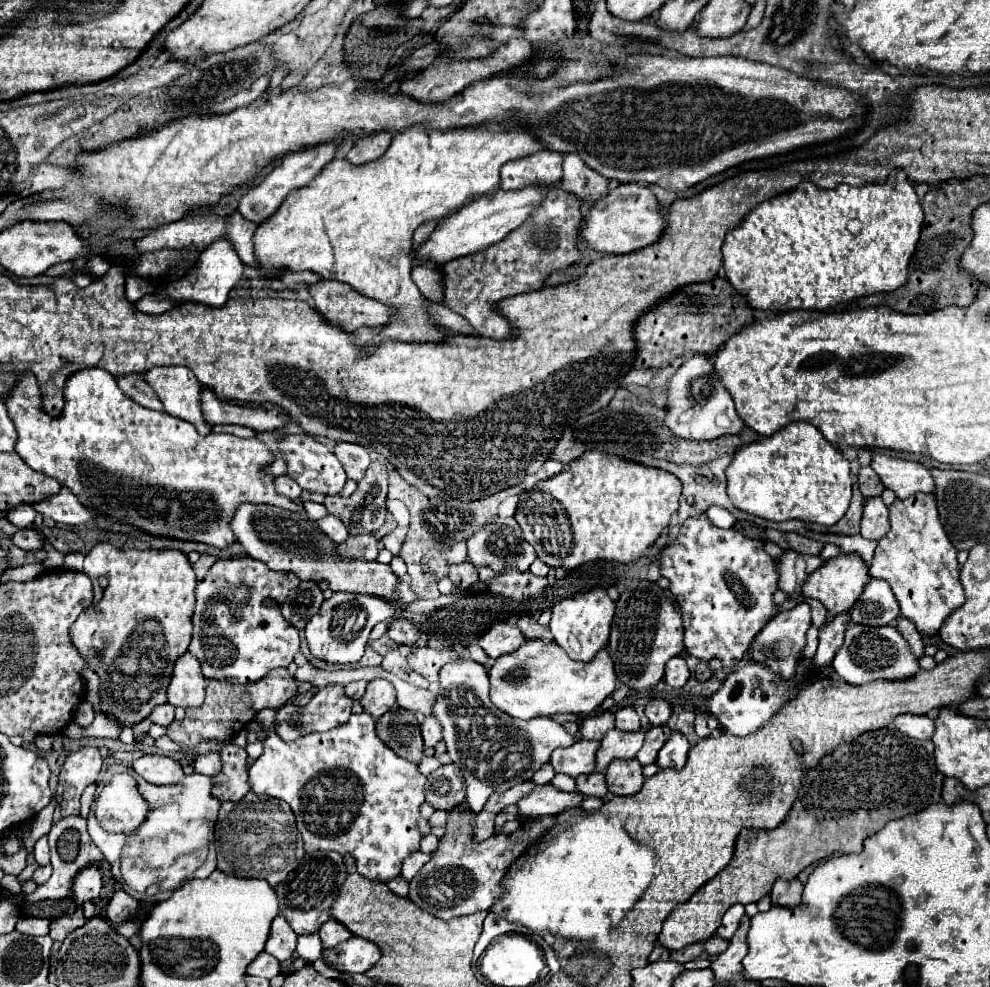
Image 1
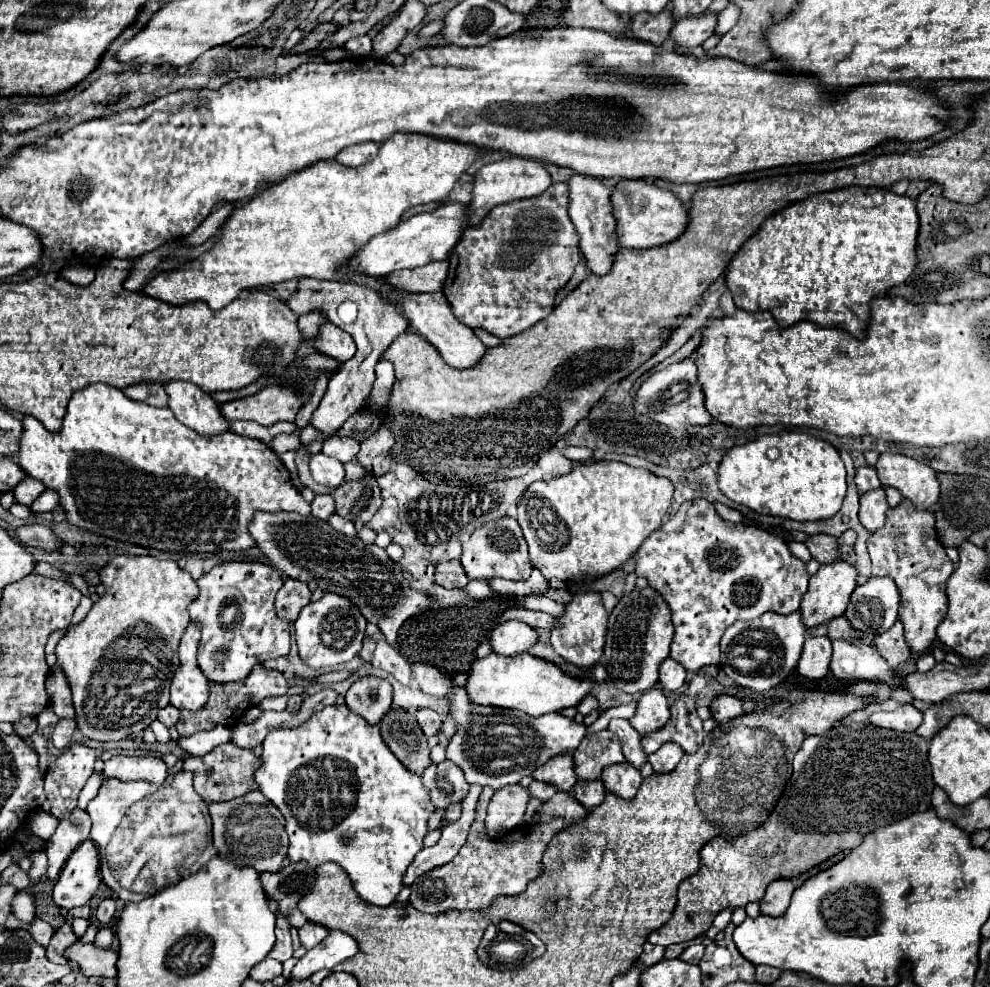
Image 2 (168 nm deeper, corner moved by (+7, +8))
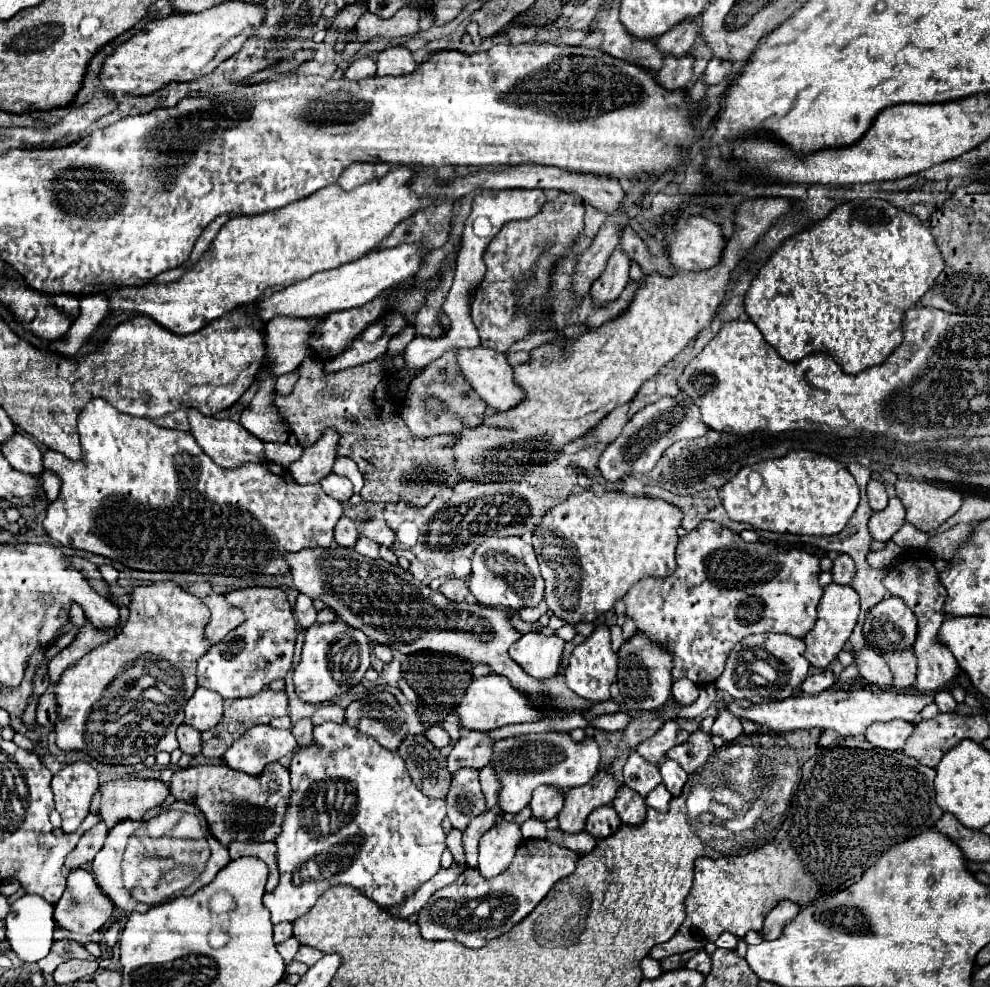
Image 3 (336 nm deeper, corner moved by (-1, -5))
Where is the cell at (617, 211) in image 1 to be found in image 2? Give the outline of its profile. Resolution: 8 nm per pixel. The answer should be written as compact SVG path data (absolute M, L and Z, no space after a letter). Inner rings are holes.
M622 179L612 193L612 209L616 217L620 247L632 249L650 249L672 243L682 235L682 231L688 227L690 221L688 207L672 191L660 189L654 183L646 181Z

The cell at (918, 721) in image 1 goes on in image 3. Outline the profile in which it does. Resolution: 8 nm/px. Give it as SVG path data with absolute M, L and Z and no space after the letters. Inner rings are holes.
M892 720L892 722L886 722L886 724L872 724L872 726L868 726L864 736L876 748L902 750L906 740L908 740L908 736L912 736L914 728L916 726L912 722Z

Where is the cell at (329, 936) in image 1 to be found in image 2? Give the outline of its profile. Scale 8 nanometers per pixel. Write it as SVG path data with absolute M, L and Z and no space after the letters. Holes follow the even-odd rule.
M306 923L302 929L298 929L298 935L300 935L300 943L302 943L306 949L312 949L312 947L316 947L318 943L324 941L324 937L328 935L328 929L318 927L316 923Z

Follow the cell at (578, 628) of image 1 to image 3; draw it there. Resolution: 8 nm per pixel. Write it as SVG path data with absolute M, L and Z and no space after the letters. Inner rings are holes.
M600 624L582 644L578 644L572 650L564 676L568 688L574 690L578 696L594 702L604 702L610 698L610 684L616 678L616 668L618 668L618 658L610 646L610 630L606 624Z

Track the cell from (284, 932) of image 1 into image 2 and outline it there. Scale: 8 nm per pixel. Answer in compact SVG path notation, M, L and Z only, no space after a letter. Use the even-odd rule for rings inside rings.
M276 915L276 945L270 951L270 957L284 963L292 957L292 941L290 941L290 925L286 923L284 915Z

